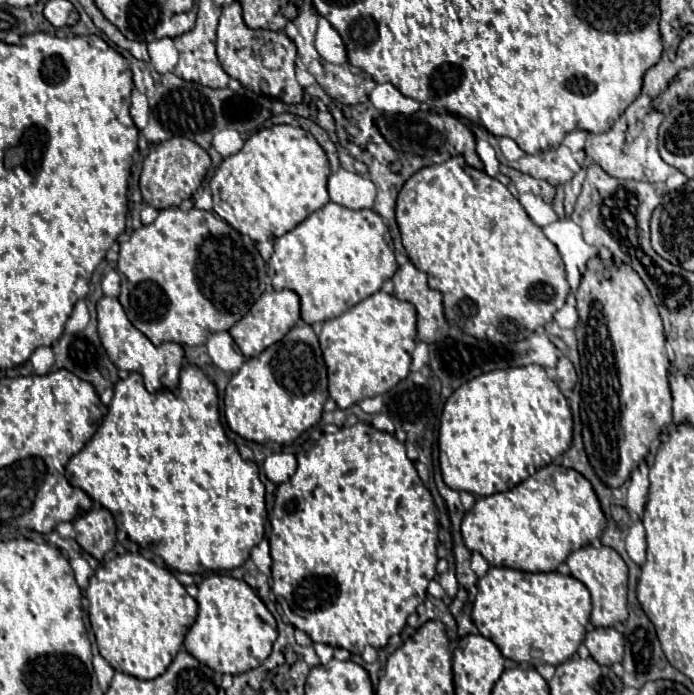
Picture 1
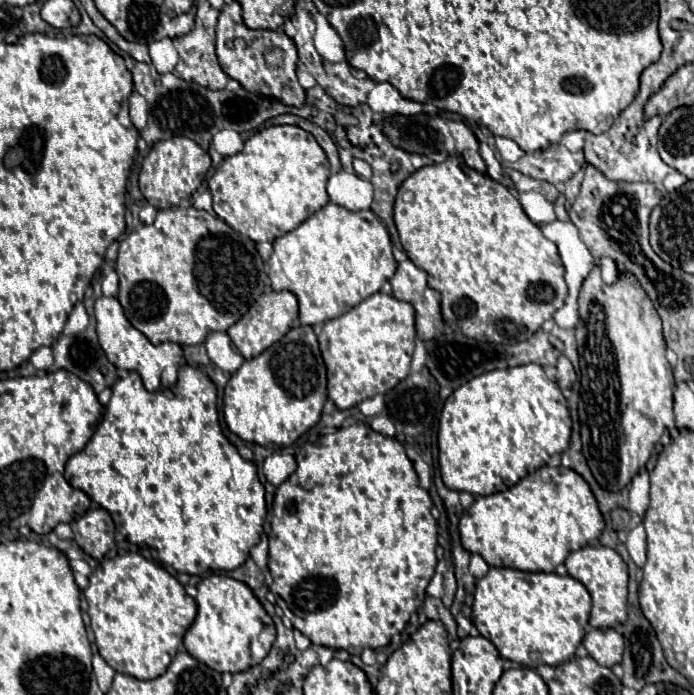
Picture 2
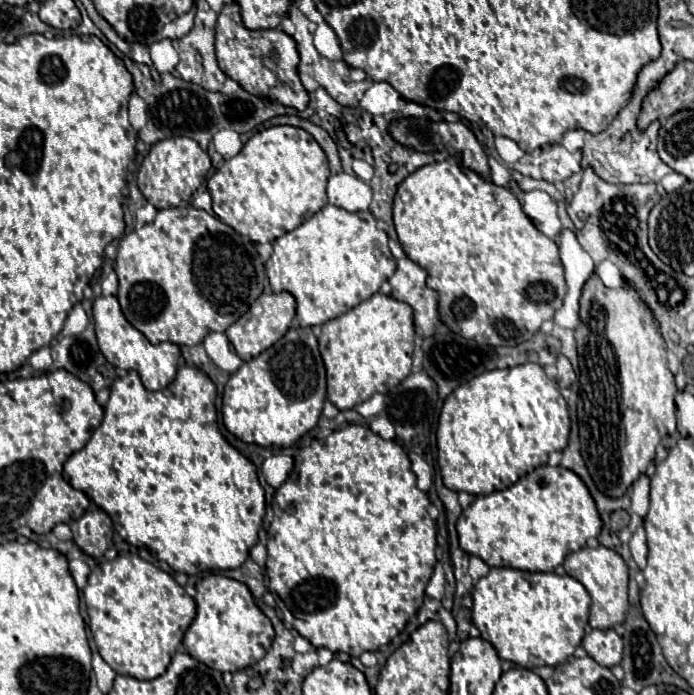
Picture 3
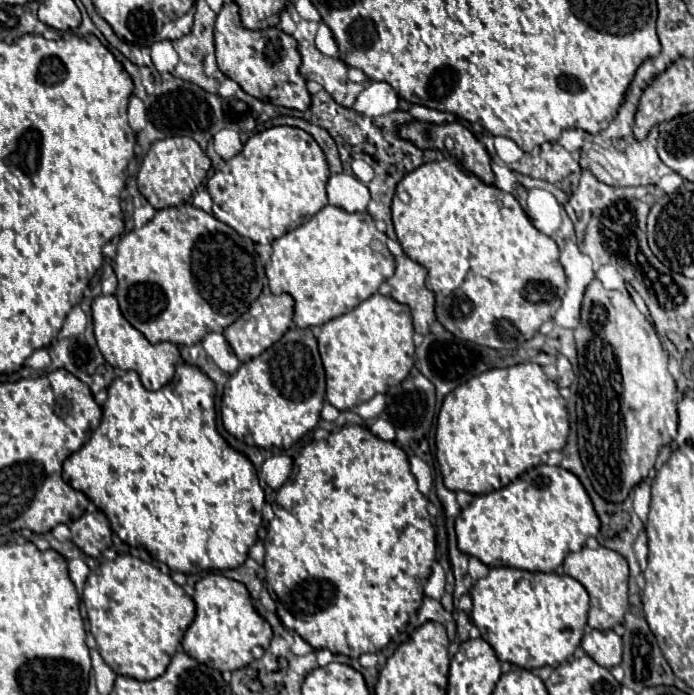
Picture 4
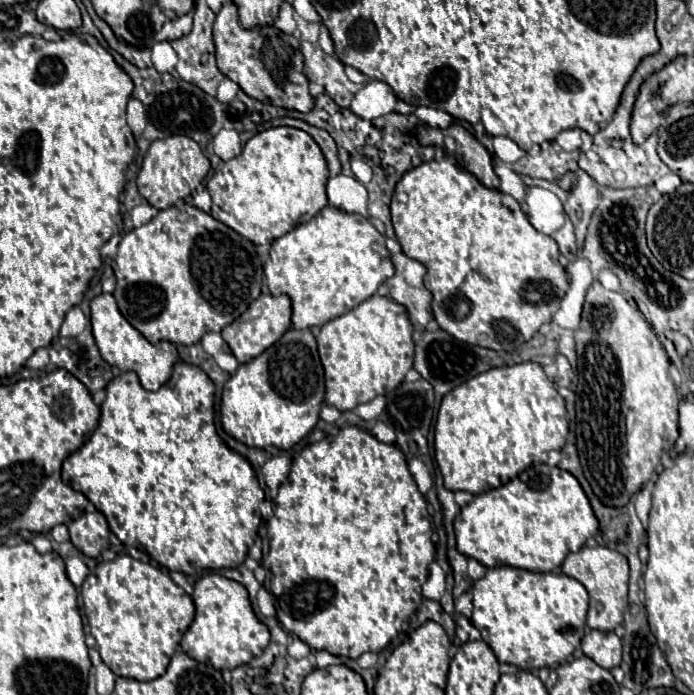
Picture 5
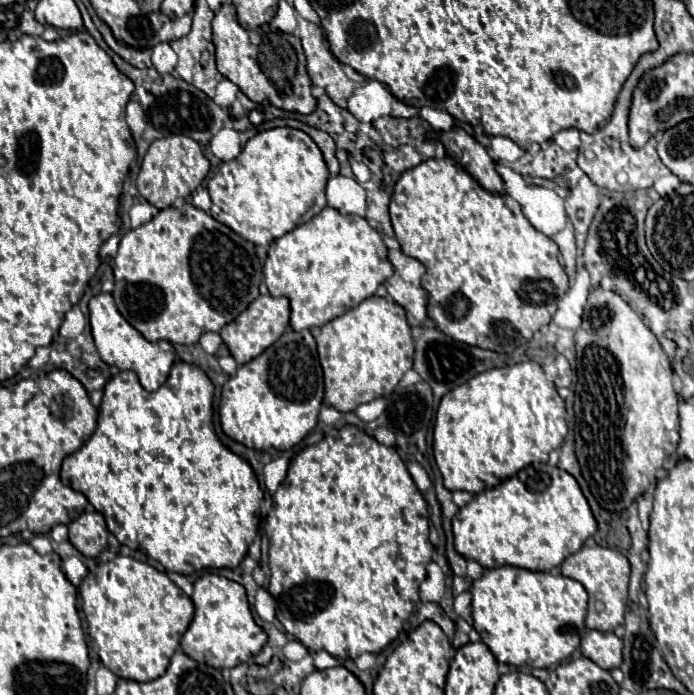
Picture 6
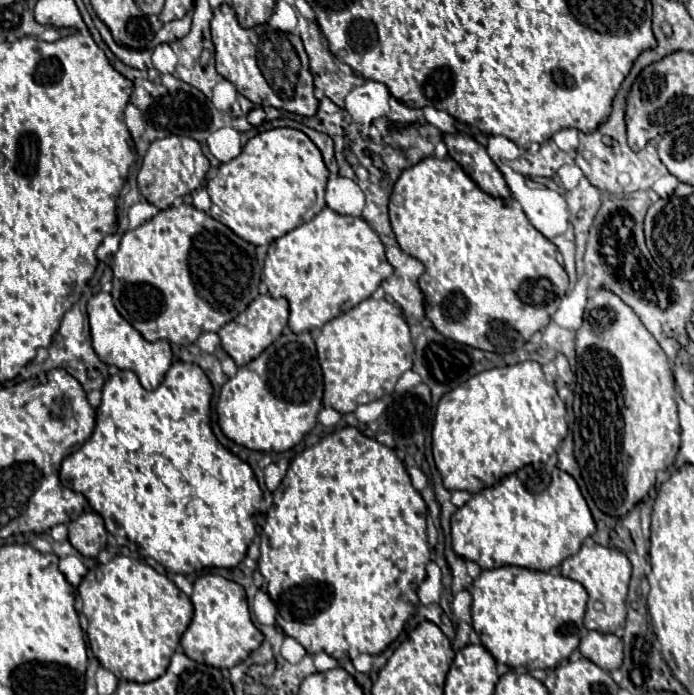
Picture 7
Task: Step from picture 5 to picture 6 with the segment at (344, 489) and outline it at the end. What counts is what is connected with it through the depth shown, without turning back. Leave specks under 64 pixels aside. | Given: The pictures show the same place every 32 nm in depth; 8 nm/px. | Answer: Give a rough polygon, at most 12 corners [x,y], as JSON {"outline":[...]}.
{"outline":[[356,426],[304,448],[260,566],[310,652],[382,652],[428,504]]}

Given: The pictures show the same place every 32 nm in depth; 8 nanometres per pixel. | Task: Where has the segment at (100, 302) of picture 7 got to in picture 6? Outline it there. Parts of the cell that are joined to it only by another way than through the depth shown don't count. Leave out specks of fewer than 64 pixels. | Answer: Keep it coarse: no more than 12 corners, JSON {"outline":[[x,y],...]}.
{"outline":[[110,294],[90,300],[100,358],[138,374],[146,390],[168,378],[176,352],[148,342]]}

